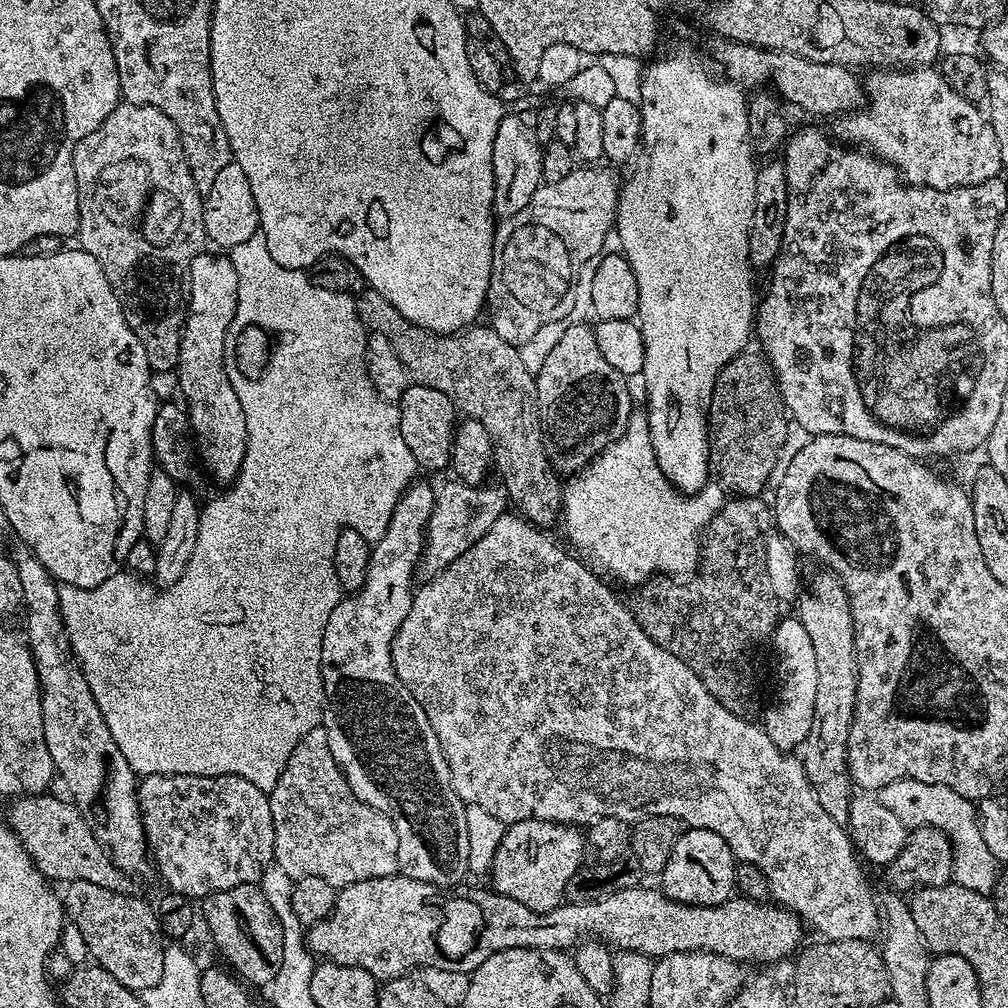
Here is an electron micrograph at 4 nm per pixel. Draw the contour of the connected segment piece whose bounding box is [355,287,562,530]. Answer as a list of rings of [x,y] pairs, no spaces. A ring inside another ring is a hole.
[[[365,287],[364,291],[355,297],[355,302],[365,329],[369,333],[386,334],[390,346],[394,346],[394,354],[402,358],[402,362],[408,367],[409,377],[415,383],[430,386],[430,390],[442,390],[442,394],[450,398],[457,413],[486,426],[486,434],[490,434],[493,445],[498,449],[494,456],[494,468],[497,473],[500,471],[499,479],[508,494],[511,507],[529,524],[544,530],[551,529],[551,524],[555,520],[557,523],[562,512],[562,480],[554,471],[544,449],[544,435],[540,429],[536,401],[536,377],[530,370],[526,370],[522,363],[519,347],[506,342],[506,338],[498,338],[491,326],[469,326],[451,334],[431,332],[428,328],[410,322],[410,318],[402,318],[402,314],[398,314],[398,310],[394,310],[394,306],[390,306],[390,302],[382,298],[382,294],[369,287]]]

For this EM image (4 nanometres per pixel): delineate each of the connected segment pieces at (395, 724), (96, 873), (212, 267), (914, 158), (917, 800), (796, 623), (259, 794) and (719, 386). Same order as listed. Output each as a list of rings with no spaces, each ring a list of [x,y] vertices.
[[[413,482],[409,484],[408,489],[401,494],[400,500],[394,508],[394,514],[386,526],[386,534],[382,534],[382,538],[371,545],[372,553],[370,554],[370,562],[368,563],[366,578],[362,582],[362,586],[357,592],[345,595],[336,603],[334,610],[330,610],[330,618],[326,622],[326,630],[322,630],[322,682],[324,683],[324,719],[322,727],[326,730],[326,738],[330,742],[330,754],[334,754],[334,762],[338,762],[338,766],[350,786],[350,790],[354,790],[356,797],[362,802],[366,802],[366,806],[386,814],[386,818],[390,818],[390,822],[394,822],[394,830],[398,834],[396,867],[399,875],[409,876],[418,882],[426,882],[439,888],[451,888],[459,885],[463,881],[460,879],[466,874],[469,875],[470,872],[468,867],[470,838],[468,837],[468,827],[466,826],[466,805],[452,789],[452,779],[450,778],[448,763],[444,757],[442,746],[426,718],[426,710],[422,710],[418,698],[414,698],[414,694],[410,694],[408,687],[397,678],[394,662],[392,661],[392,643],[402,626],[402,622],[406,618],[406,614],[410,614],[410,606],[412,605],[412,597],[414,595],[412,576],[414,580],[418,572],[420,555],[424,553],[424,529],[427,528],[430,522],[430,514],[434,510],[436,488],[433,485],[420,483]]]
[[[52,795],[15,797],[9,803],[12,805],[6,817],[8,827],[20,839],[20,845],[26,854],[30,854],[34,866],[44,875],[44,879],[49,882],[94,882],[94,886],[106,886],[106,890],[131,893],[133,877],[108,857],[107,850],[98,842],[98,838],[94,838],[90,826],[86,826],[86,818],[82,818],[71,799],[59,800]]]
[[[205,250],[196,256],[190,266],[186,296],[186,315],[180,334],[178,392],[181,397],[184,395],[182,400],[192,424],[199,463],[201,460],[214,479],[228,486],[240,473],[248,441],[246,414],[242,414],[242,402],[238,402],[238,394],[228,377],[229,365],[224,364],[224,331],[232,328],[238,302],[238,274],[231,255]]]
[[[932,66],[905,67],[903,70],[872,70],[867,74],[868,80],[866,76],[863,81],[866,103],[855,112],[841,115],[830,128],[837,141],[849,146],[867,146],[872,155],[899,172],[901,181],[925,188],[969,188],[1001,175],[998,138],[994,138],[987,115],[981,109],[979,112],[973,101],[955,92],[939,70]]]
[[[899,780],[890,782],[890,786],[879,789],[879,799],[884,801],[886,810],[898,814],[903,824],[913,828],[940,828],[950,838],[954,854],[952,879],[957,884],[966,886],[966,890],[991,893],[998,875],[998,861],[990,854],[985,839],[982,838],[980,817],[975,803],[962,794],[950,790],[945,784],[931,784],[917,780]]]
[[[783,617],[772,635],[774,650],[779,659],[776,674],[776,696],[762,719],[762,727],[775,745],[784,751],[801,747],[809,734],[814,718],[815,695],[818,690],[818,664],[810,634],[799,617]]]
[[[154,774],[143,777],[139,781],[140,817],[144,823],[144,835],[148,841],[151,859],[154,861],[155,871],[160,871],[162,879],[168,883],[167,887],[174,892],[180,892],[189,898],[203,898],[214,894],[218,890],[230,890],[234,886],[256,884],[264,872],[269,871],[274,860],[274,818],[270,814],[269,793],[258,790],[254,782],[246,782],[246,778],[237,776],[163,776]]]
[[[752,350],[735,356],[718,374],[708,411],[708,463],[715,479],[736,496],[760,496],[781,463],[780,451],[788,440],[788,424],[790,428],[790,417],[780,399],[780,390],[767,359],[760,354],[755,356]]]

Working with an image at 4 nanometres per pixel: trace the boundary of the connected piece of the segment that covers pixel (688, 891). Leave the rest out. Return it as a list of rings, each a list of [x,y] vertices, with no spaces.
[[[688,828],[674,842],[666,866],[658,880],[665,896],[680,904],[721,904],[733,899],[737,891],[735,872],[738,865],[736,855],[714,830]]]

